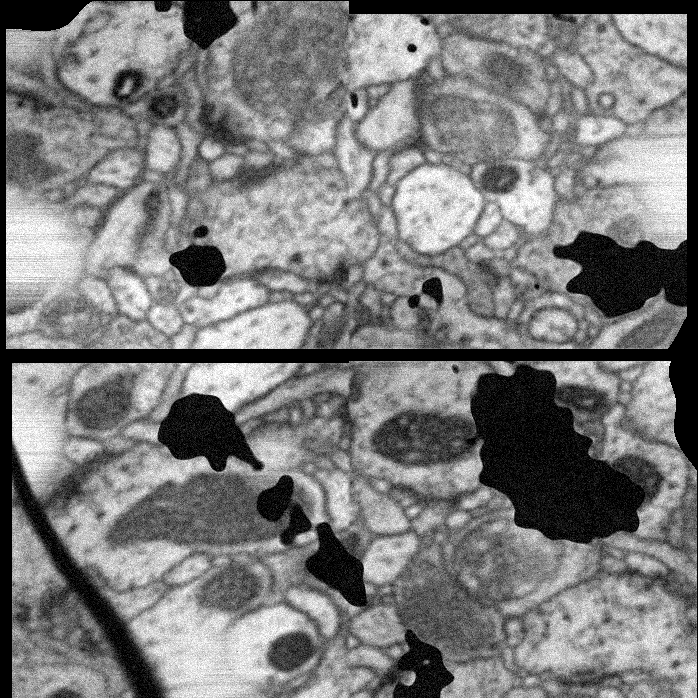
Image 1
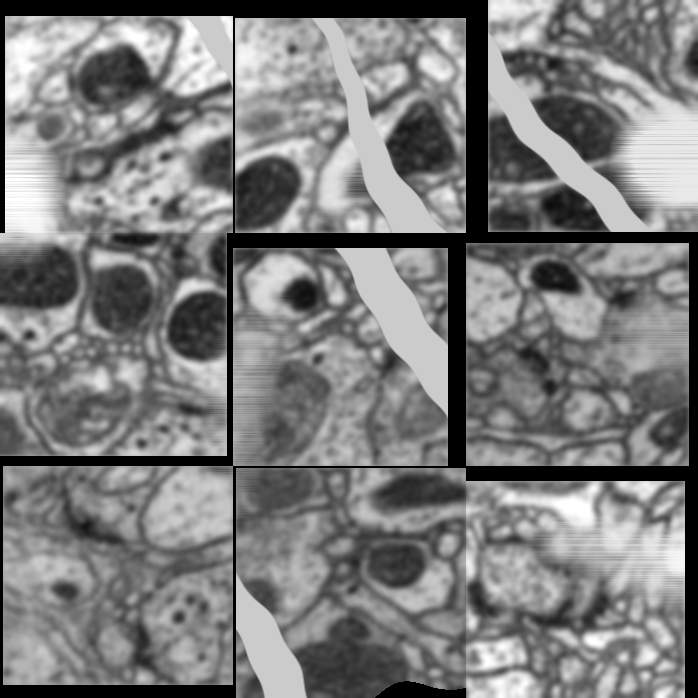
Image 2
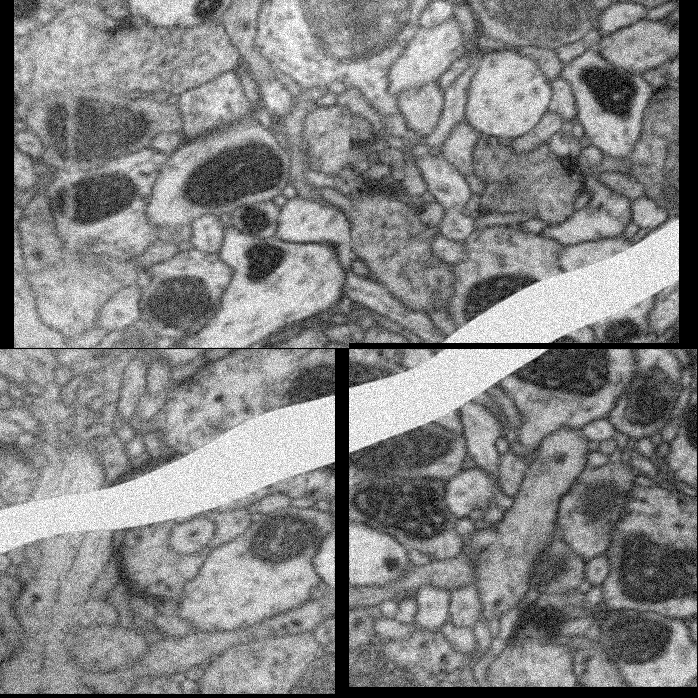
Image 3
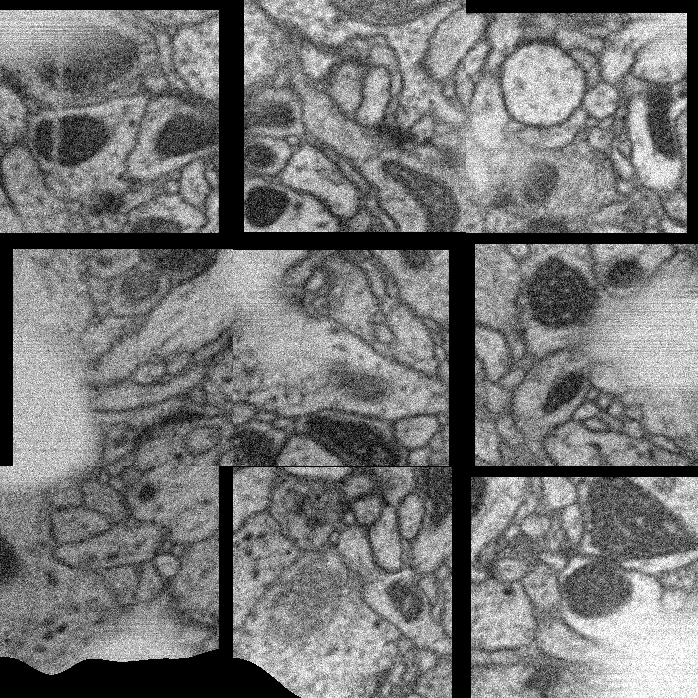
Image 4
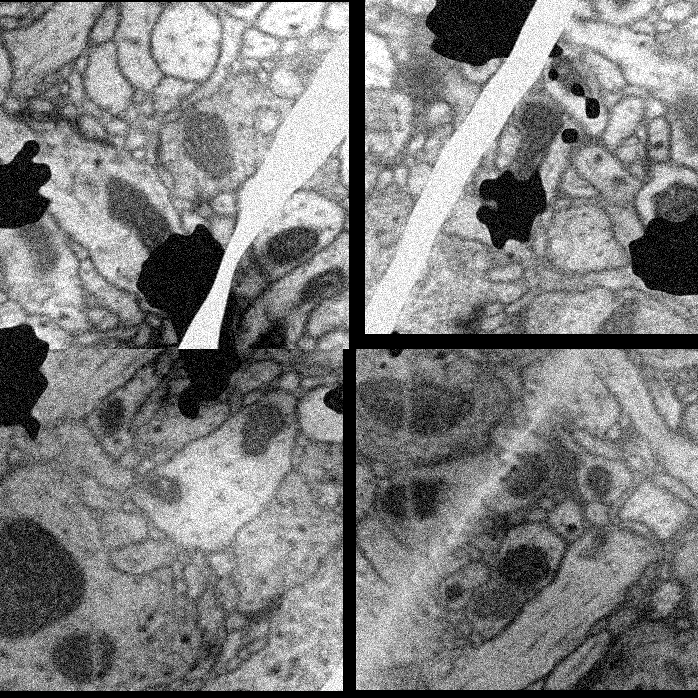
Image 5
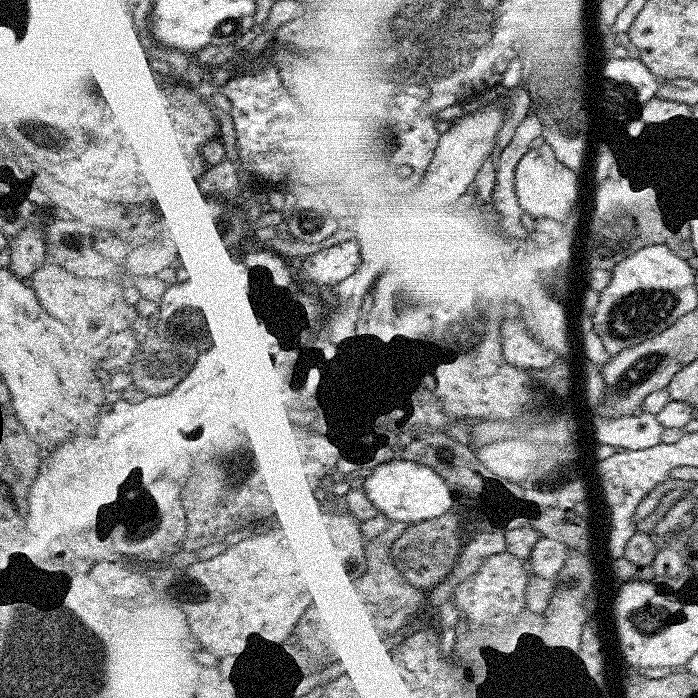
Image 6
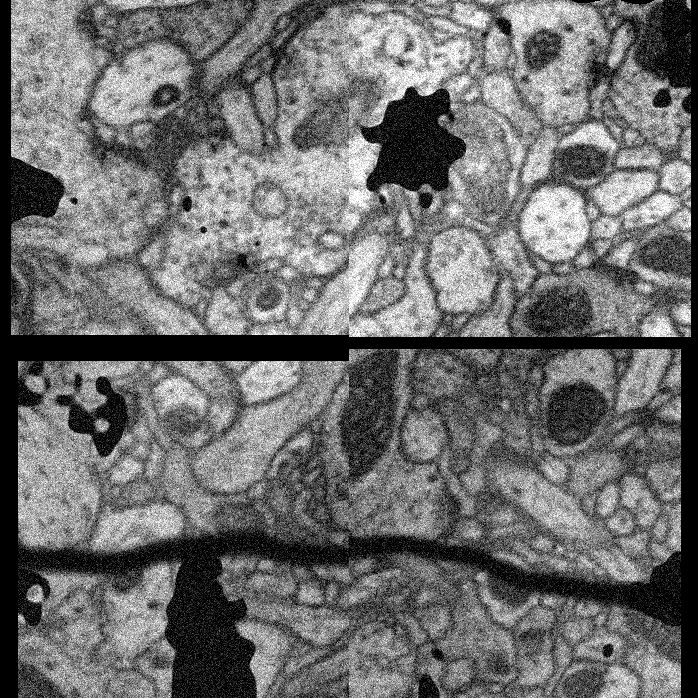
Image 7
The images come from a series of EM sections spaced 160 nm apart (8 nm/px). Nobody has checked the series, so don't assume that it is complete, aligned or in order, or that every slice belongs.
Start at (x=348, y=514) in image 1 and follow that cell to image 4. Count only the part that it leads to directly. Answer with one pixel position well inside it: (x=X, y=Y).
(x=414, y=345)

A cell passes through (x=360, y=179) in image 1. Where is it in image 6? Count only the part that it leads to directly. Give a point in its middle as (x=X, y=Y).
(x=547, y=189)

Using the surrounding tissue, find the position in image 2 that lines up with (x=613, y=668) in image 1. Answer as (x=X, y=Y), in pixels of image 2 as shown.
(x=445, y=514)

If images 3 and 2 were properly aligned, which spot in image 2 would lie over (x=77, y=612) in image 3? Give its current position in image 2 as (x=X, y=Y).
(x=30, y=544)

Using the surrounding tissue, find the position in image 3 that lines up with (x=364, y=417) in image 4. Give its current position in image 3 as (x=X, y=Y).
(x=406, y=484)

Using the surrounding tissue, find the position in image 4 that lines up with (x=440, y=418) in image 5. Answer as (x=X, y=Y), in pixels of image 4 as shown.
(x=91, y=66)

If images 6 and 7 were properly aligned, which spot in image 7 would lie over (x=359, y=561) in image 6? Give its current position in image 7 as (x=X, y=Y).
(x=300, y=639)

